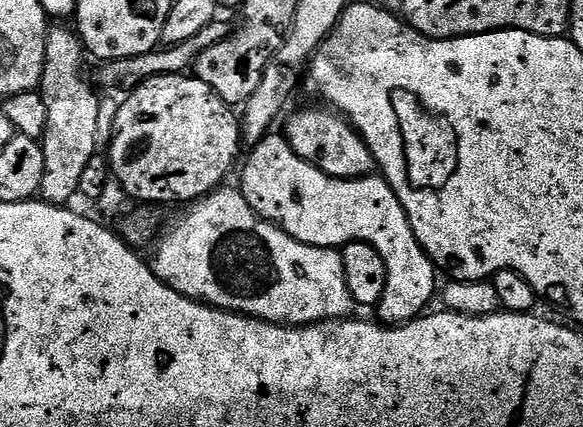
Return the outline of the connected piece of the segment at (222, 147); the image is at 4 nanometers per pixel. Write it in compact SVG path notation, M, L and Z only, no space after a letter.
M195 74L164 75L153 76L150 80L145 80L126 95L125 101L121 104L121 109L116 109L113 117L113 137L109 139L107 145L107 163L108 171L111 173L115 183L124 190L126 197L137 200L146 200L149 204L185 204L200 201L202 198L210 195L214 190L222 187L225 175L233 168L233 163L242 155L243 133L239 123L239 116L230 105L225 104L214 94L207 82L203 82Z

